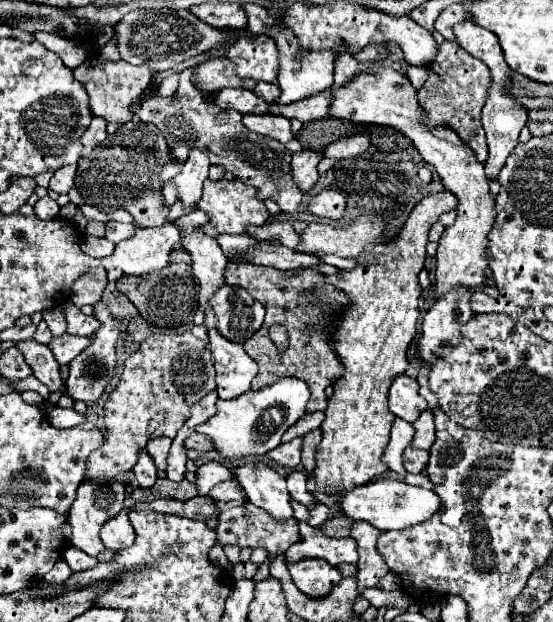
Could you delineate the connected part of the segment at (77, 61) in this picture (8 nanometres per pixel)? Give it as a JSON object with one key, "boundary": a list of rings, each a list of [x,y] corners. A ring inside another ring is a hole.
{"boundary":[[[35,31],[33,37],[39,43],[43,43],[47,49],[55,51],[61,57],[61,61],[65,61],[65,65],[71,67],[71,69],[79,67],[83,63],[83,59],[87,57],[87,49],[73,39],[57,37],[55,33],[47,33],[47,31]]]}

